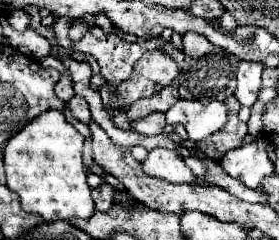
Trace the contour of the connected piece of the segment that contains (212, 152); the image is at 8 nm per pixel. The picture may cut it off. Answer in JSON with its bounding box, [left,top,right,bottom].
[205,97,248,159]

